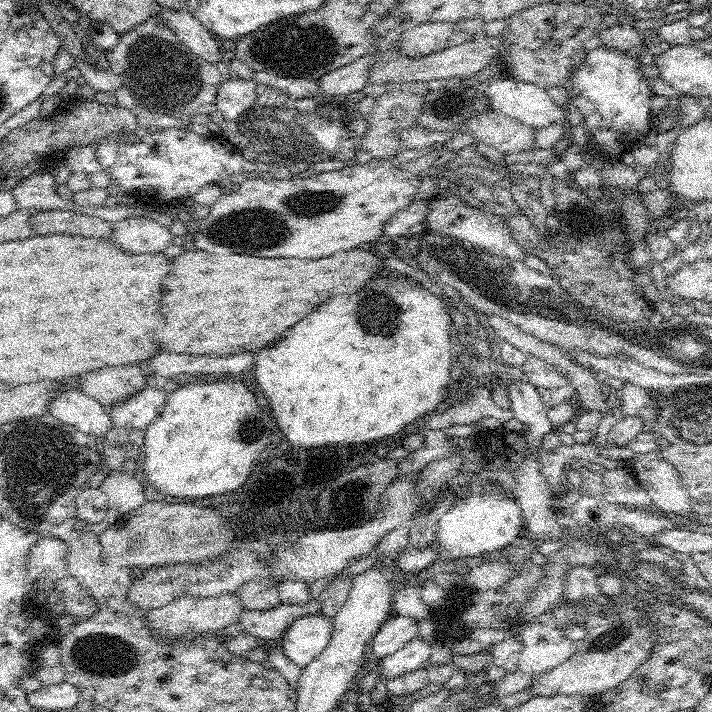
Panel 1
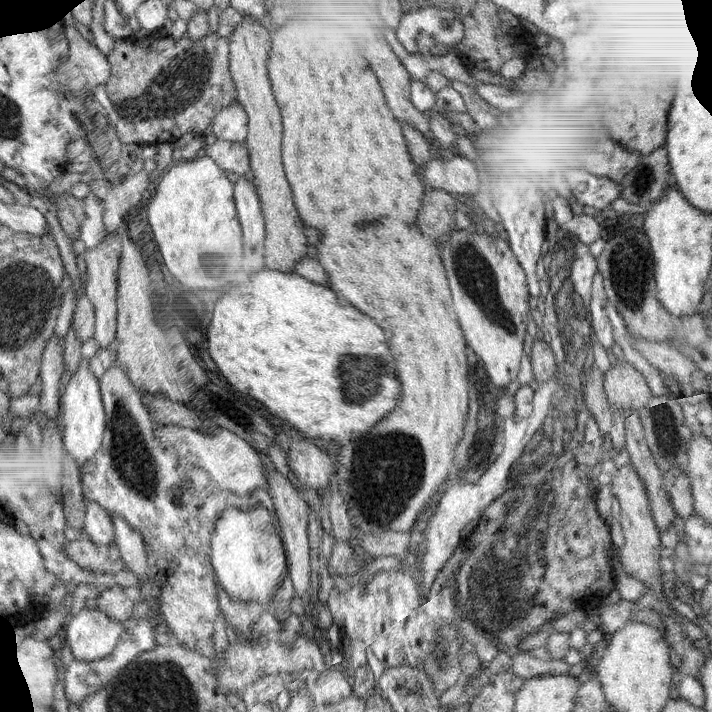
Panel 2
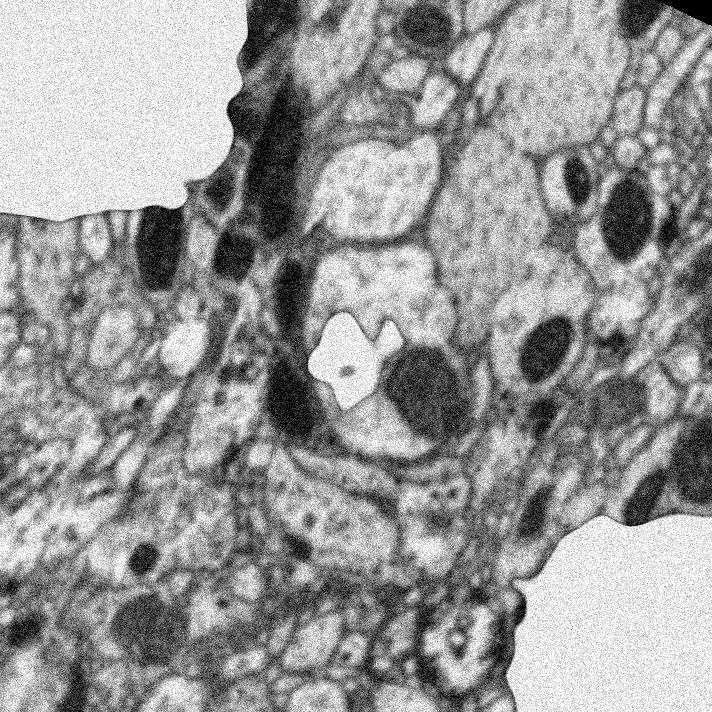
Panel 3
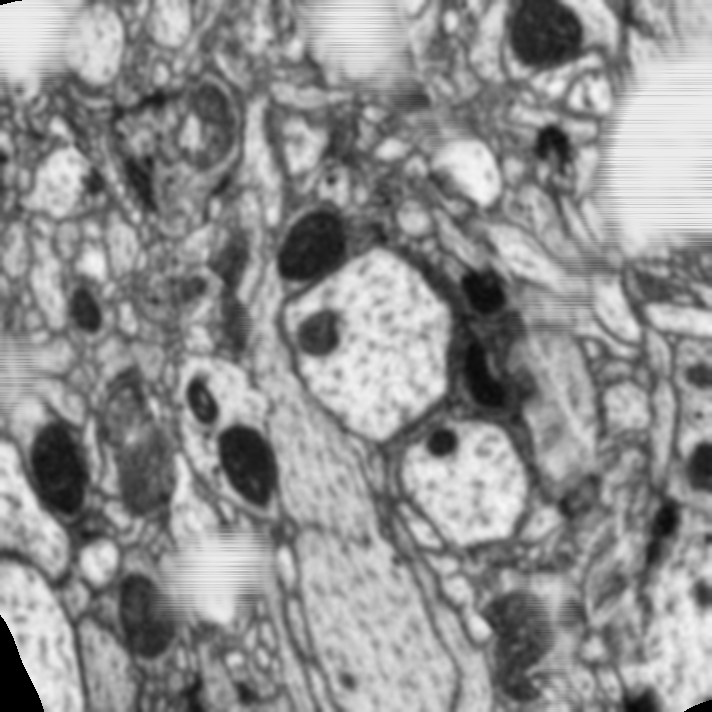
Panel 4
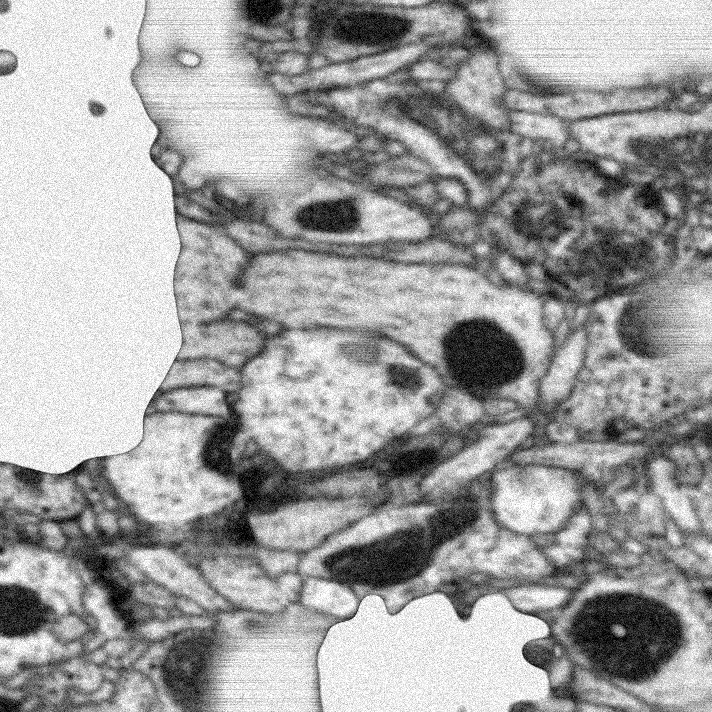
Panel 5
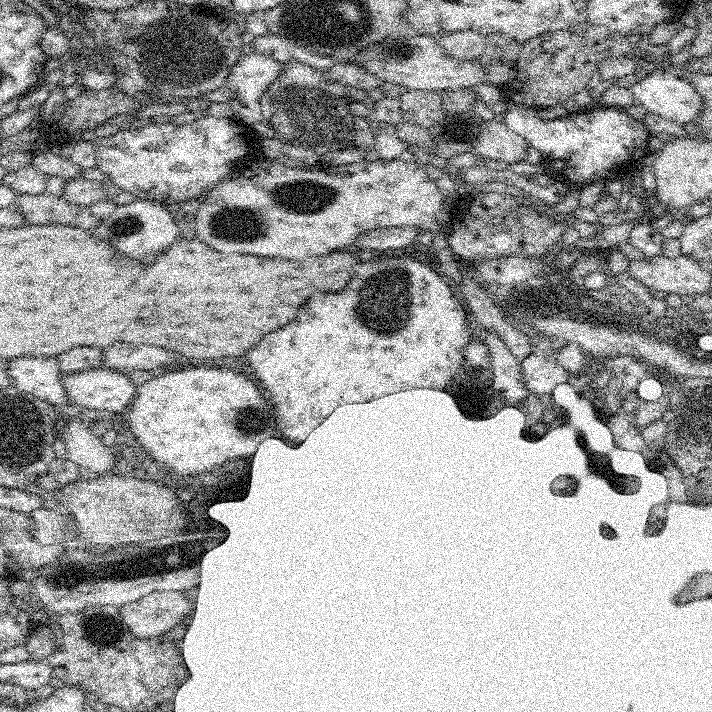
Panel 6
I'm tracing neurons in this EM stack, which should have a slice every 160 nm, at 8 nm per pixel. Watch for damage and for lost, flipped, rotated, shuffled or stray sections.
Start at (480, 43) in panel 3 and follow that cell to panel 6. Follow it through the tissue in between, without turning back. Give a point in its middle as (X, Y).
(39, 377)

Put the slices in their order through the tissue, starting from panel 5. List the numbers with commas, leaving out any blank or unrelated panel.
5, 2, 4, 1, 6, 3

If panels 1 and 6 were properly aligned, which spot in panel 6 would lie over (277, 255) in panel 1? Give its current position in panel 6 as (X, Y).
(282, 248)

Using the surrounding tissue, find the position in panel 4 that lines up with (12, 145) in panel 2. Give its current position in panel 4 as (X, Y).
(697, 547)

